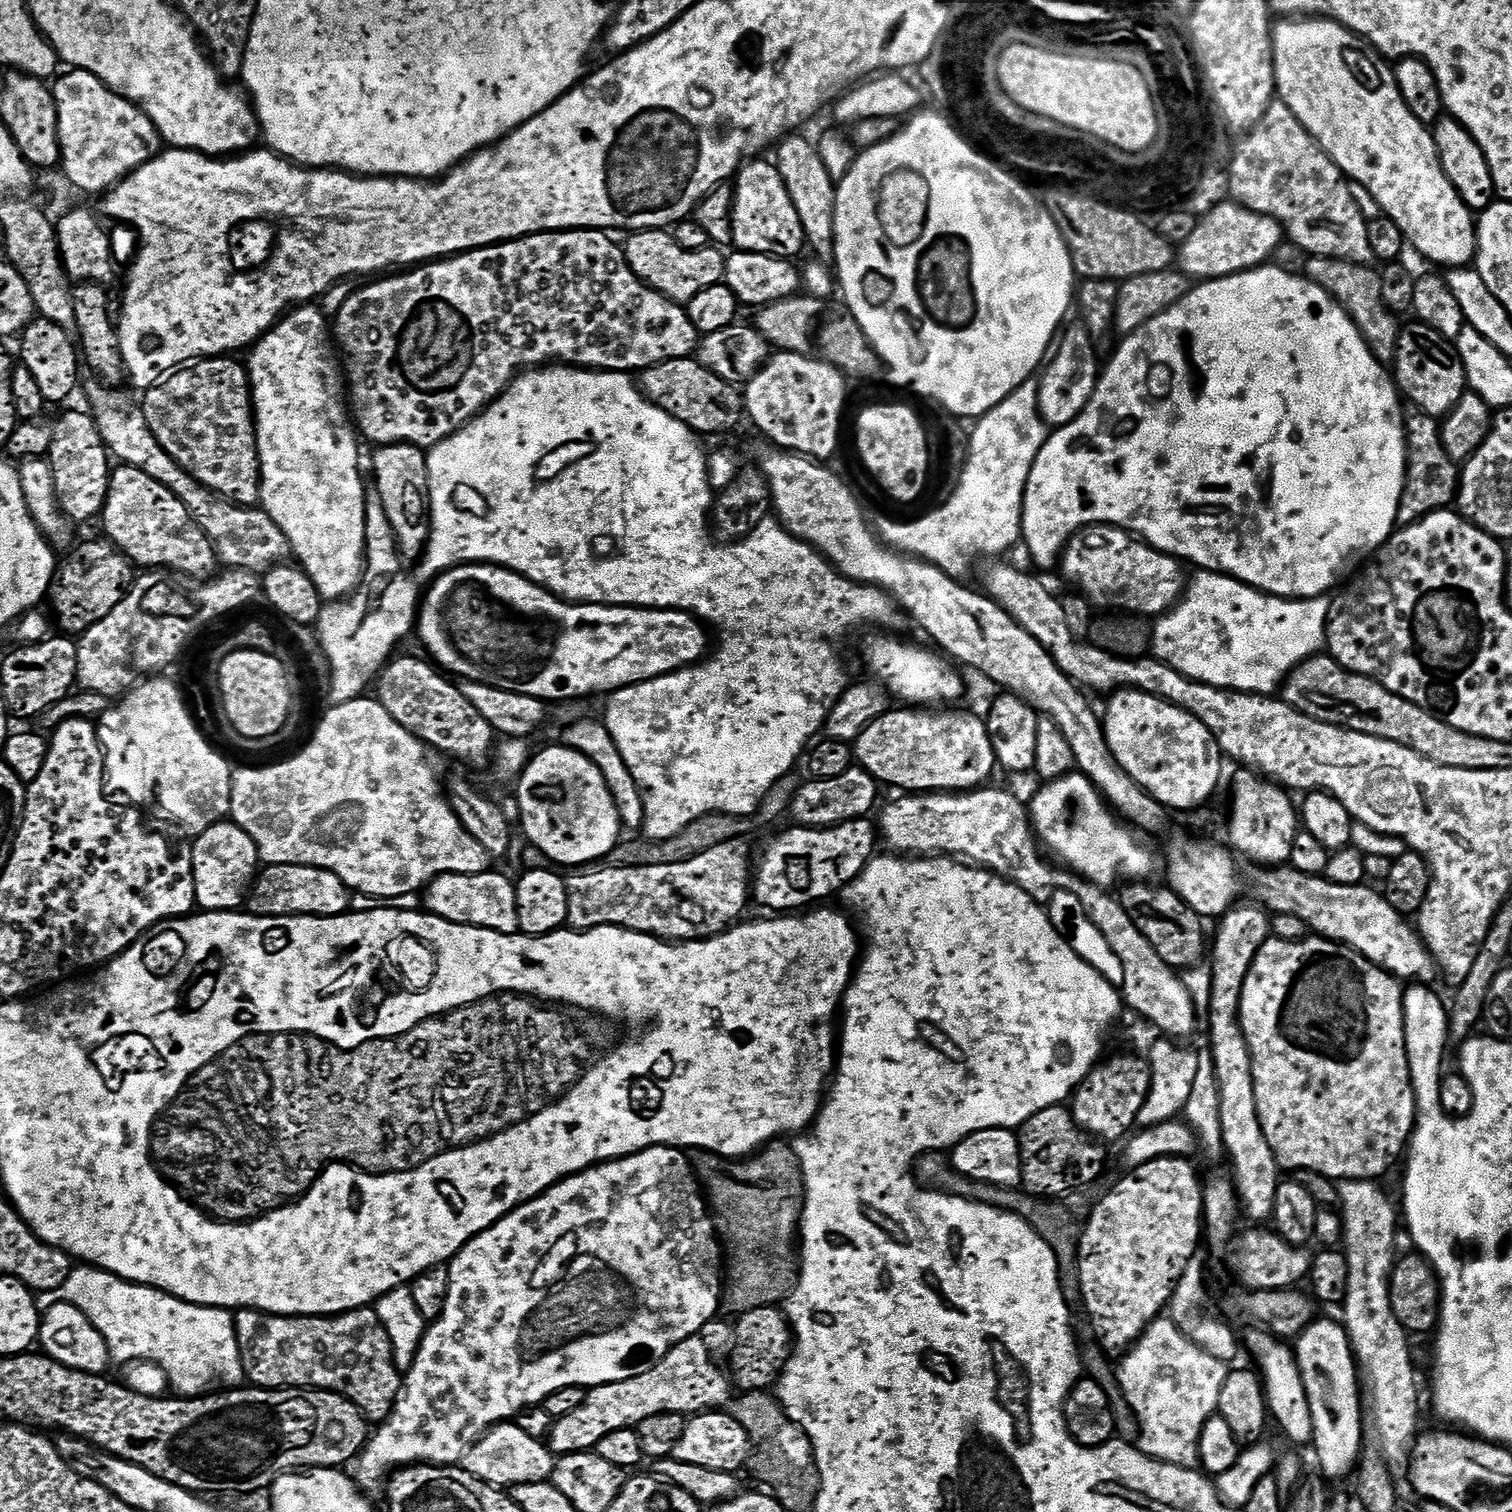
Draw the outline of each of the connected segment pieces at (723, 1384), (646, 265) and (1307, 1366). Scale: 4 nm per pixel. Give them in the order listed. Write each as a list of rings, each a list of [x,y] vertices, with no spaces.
[[[723,1319],[712,1320],[702,1326],[698,1334],[686,1338],[686,1342],[678,1342],[678,1346],[674,1346],[674,1350],[670,1350],[670,1354],[666,1354],[666,1358],[662,1358],[662,1362],[655,1364],[646,1374],[593,1388],[578,1410],[555,1417],[550,1433],[553,1453],[561,1457],[593,1451],[596,1444],[606,1438],[606,1434],[614,1434],[614,1430],[623,1428],[636,1428],[646,1418],[654,1418],[654,1414],[699,1414],[723,1409],[734,1396],[729,1373],[716,1365],[716,1352],[731,1353],[734,1343],[733,1325]]]
[[[649,228],[643,232],[634,232],[627,237],[628,244],[623,245],[624,256],[630,270],[638,274],[644,284],[658,290],[666,298],[677,302],[687,302],[694,294],[702,294],[710,286],[721,283],[726,276],[726,256],[719,247],[709,246],[702,250],[686,250],[678,246],[671,231]]]
[[[1320,1318],[1294,1340],[1296,1361],[1314,1418],[1312,1444],[1316,1448],[1316,1460],[1329,1481],[1340,1480],[1351,1472],[1353,1475],[1366,1444],[1364,1420],[1360,1417],[1360,1380],[1356,1377],[1358,1363],[1348,1340],[1348,1331],[1345,1326]]]

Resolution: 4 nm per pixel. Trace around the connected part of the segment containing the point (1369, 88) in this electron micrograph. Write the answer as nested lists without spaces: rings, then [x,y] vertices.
[[[1284,18],[1279,22],[1281,24],[1277,23],[1272,30],[1272,61],[1276,67],[1276,90],[1279,103],[1290,106],[1290,110],[1294,110],[1294,118],[1298,118],[1298,122],[1302,122],[1302,126],[1306,126],[1306,130],[1322,146],[1325,154],[1344,171],[1345,176],[1357,189],[1365,188],[1368,191],[1369,198],[1381,208],[1380,212],[1385,217],[1397,224],[1398,229],[1404,235],[1405,241],[1411,247],[1413,244],[1426,259],[1441,264],[1444,270],[1469,267],[1476,258],[1476,220],[1474,219],[1474,213],[1462,202],[1462,198],[1458,194],[1458,190],[1454,190],[1450,178],[1446,178],[1438,158],[1435,135],[1429,131],[1425,124],[1418,122],[1418,118],[1414,118],[1414,114],[1410,114],[1410,106],[1406,106],[1406,102],[1398,90],[1393,65],[1385,57],[1381,56],[1371,44],[1361,40],[1350,29],[1343,28],[1337,20],[1327,18]]]

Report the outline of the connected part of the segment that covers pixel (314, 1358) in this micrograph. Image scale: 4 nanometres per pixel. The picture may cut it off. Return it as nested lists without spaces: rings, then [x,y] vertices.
[[[375,1307],[355,1308],[353,1312],[342,1312],[339,1316],[273,1316],[258,1312],[254,1308],[245,1308],[235,1313],[234,1319],[244,1375],[249,1385],[258,1388],[318,1388],[321,1392],[336,1392],[339,1396],[346,1397],[354,1406],[358,1406],[365,1417],[372,1422],[382,1422],[391,1414],[402,1388],[402,1372],[396,1367],[396,1361],[392,1359],[390,1334],[386,1334],[386,1326],[382,1326]]]

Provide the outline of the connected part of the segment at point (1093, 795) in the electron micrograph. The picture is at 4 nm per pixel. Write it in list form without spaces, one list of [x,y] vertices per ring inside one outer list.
[[[1079,774],[1064,776],[1043,787],[1032,804],[1030,800],[1032,827],[1039,843],[1049,853],[1052,851],[1065,869],[1105,890],[1115,889],[1121,882],[1144,882],[1151,877],[1148,875],[1156,864],[1151,850],[1086,777]]]

